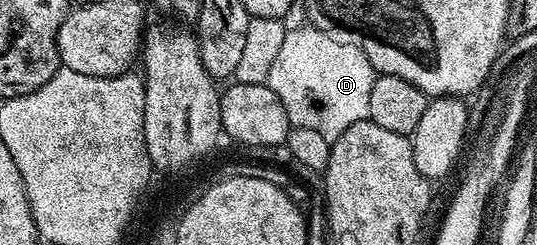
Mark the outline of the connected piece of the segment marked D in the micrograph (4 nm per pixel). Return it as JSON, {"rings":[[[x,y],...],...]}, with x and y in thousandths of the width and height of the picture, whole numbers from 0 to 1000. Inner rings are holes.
{"rings":[[[581,106],[566,110],[533,127],[495,339],[527,416],[544,518],[594,531],[618,580],[661,498],[685,486],[691,351],[702,298],[670,184],[650,163],[635,171],[618,135]]]}

